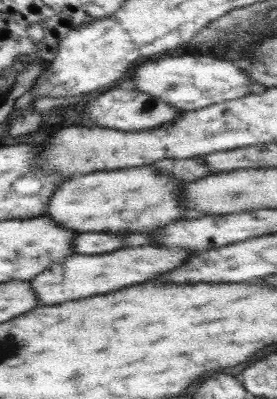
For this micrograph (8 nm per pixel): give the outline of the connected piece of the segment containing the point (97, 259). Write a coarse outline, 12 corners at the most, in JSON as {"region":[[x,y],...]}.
{"region":[[195,252],[73,253],[31,280],[38,305],[152,282]]}

